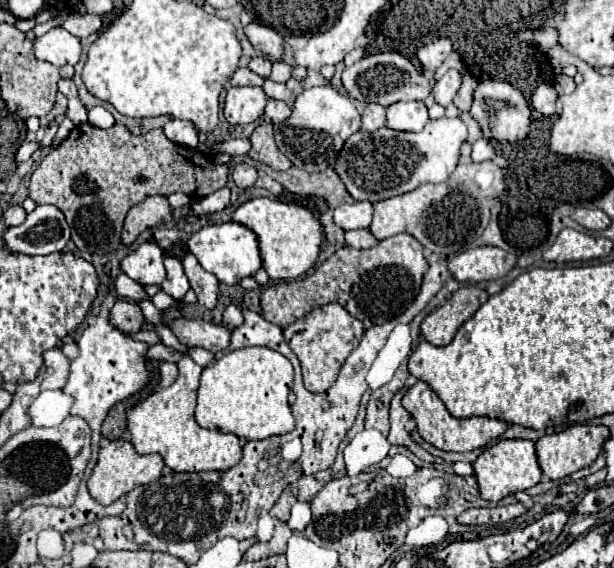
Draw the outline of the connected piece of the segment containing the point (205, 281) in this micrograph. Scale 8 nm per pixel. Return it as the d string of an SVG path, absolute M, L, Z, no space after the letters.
M191 253L185 255L183 267L185 267L185 273L189 277L191 289L197 293L199 305L205 307L205 309L213 309L217 305L217 297L219 297L219 281L217 281L217 277L207 273L199 265L197 257L191 255Z

